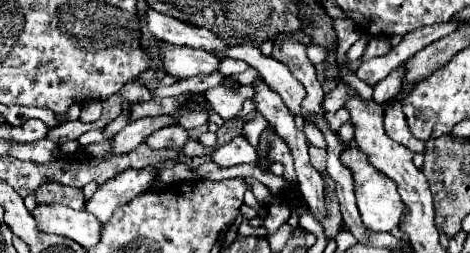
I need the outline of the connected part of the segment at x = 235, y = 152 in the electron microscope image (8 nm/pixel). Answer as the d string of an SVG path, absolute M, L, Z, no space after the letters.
M235 135L231 141L221 145L213 155L213 161L221 167L233 167L241 163L255 163L255 147L243 135Z

